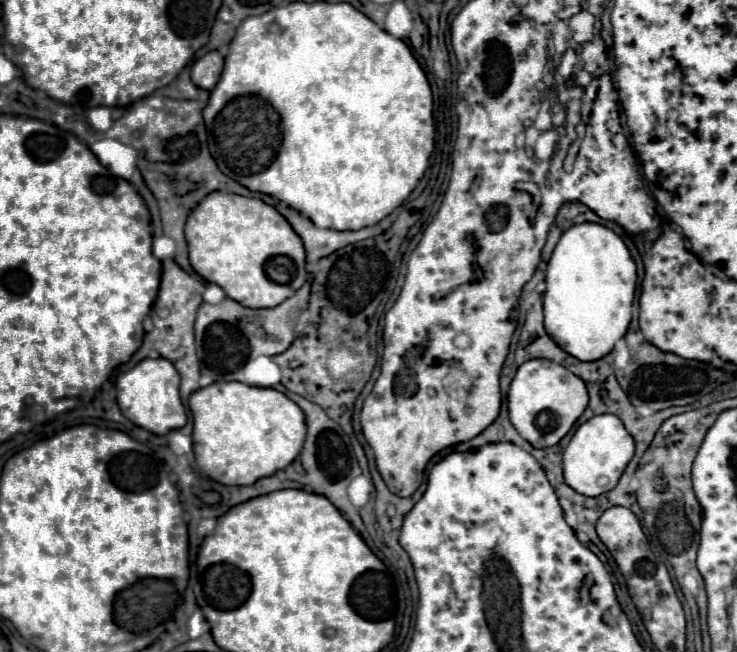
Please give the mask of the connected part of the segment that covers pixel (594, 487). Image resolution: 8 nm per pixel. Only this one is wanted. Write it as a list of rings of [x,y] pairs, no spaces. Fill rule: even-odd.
[[[612,413],[594,415],[592,419],[588,419],[586,423],[582,423],[576,429],[568,447],[564,449],[564,455],[562,455],[564,479],[574,491],[578,491],[586,497],[598,497],[616,487],[616,483],[618,483],[620,475],[624,473],[626,465],[630,463],[632,455],[634,455],[634,439],[624,429],[622,421]],[[600,477],[606,477],[608,483],[600,485],[598,483]]]

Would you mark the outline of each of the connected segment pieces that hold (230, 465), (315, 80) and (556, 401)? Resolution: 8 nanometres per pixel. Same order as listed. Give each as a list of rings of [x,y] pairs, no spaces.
[[[224,381],[224,383],[212,383],[204,389],[198,389],[190,395],[190,409],[192,409],[192,415],[194,415],[194,433],[192,433],[192,439],[194,439],[194,455],[196,455],[196,463],[200,467],[200,471],[204,475],[208,475],[210,479],[222,483],[222,485],[254,485],[258,479],[262,477],[270,477],[274,475],[276,471],[282,471],[286,465],[290,465],[290,461],[294,461],[294,457],[298,457],[298,453],[302,451],[302,441],[306,439],[306,417],[304,417],[304,411],[290,399],[286,397],[282,391],[276,391],[276,389],[264,389],[264,387],[252,387],[252,385],[246,385],[246,383],[240,383],[240,381]]]
[[[298,1],[288,3],[284,7],[270,9],[262,15],[254,15],[242,21],[232,43],[229,44],[220,81],[212,89],[210,101],[204,107],[202,115],[204,115],[206,131],[210,135],[208,139],[210,153],[224,175],[232,177],[234,181],[248,187],[250,191],[274,195],[286,205],[298,209],[302,215],[310,217],[314,225],[322,225],[326,229],[350,231],[350,229],[362,229],[362,227],[376,225],[386,215],[390,215],[396,207],[400,207],[404,199],[414,191],[414,187],[418,185],[420,177],[424,175],[428,167],[430,153],[434,150],[435,126],[432,110],[432,91],[430,91],[426,73],[422,71],[420,63],[414,59],[412,51],[408,49],[404,41],[388,35],[384,29],[380,29],[372,19],[368,19],[364,13],[354,9],[350,3]]]
[[[528,359],[522,363],[508,391],[510,421],[516,431],[536,449],[556,445],[572,429],[576,419],[584,413],[586,405],[588,391],[584,381],[566,367],[546,359]]]

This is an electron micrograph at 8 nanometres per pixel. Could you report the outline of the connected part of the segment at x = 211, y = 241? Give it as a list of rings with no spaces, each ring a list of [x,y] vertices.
[[[214,191],[198,203],[198,207],[188,215],[186,221],[186,241],[188,255],[194,271],[208,283],[216,283],[224,293],[246,305],[246,307],[276,307],[288,297],[292,297],[306,281],[306,253],[302,239],[290,229],[290,223],[270,205],[260,199],[250,199],[234,193]]]

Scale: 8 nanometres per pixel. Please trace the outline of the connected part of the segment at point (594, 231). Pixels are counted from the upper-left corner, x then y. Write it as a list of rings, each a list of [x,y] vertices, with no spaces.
[[[598,223],[572,225],[562,233],[558,245],[552,251],[546,269],[546,293],[544,293],[544,327],[554,343],[580,361],[596,361],[610,353],[632,319],[632,301],[636,289],[636,265],[630,257],[624,241],[608,227]]]

